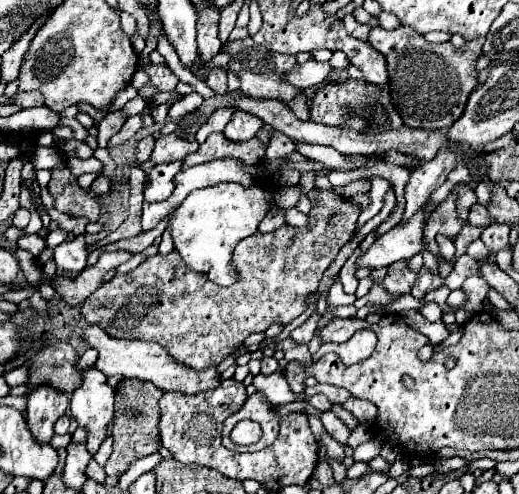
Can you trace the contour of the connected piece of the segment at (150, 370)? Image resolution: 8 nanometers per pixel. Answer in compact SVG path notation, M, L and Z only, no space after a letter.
M88 325L82 333L82 337L90 343L90 347L98 349L98 361L96 369L102 371L104 375L122 375L122 377L136 377L154 383L156 387L164 391L180 391L180 393L200 393L208 389L216 389L220 385L220 373L216 367L206 367L206 369L192 369L184 363L176 363L172 355L168 355L166 347L158 343L148 343L148 341L126 341L126 339L112 339L106 335L100 327Z

